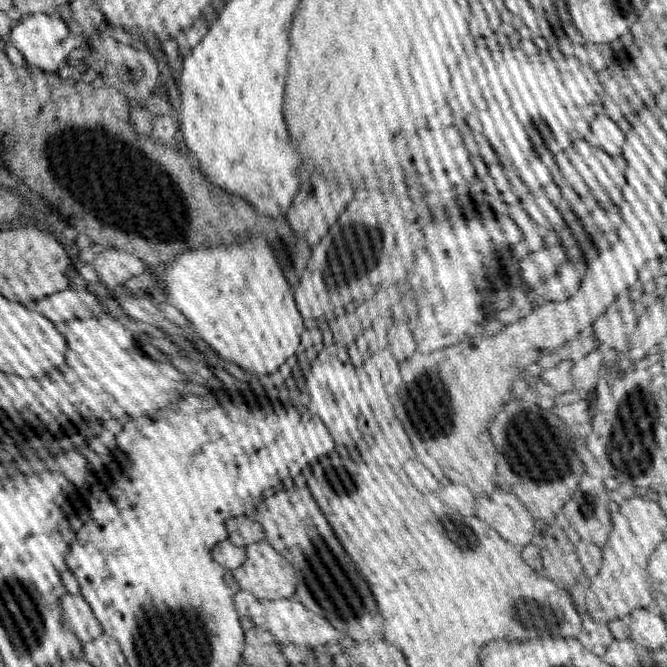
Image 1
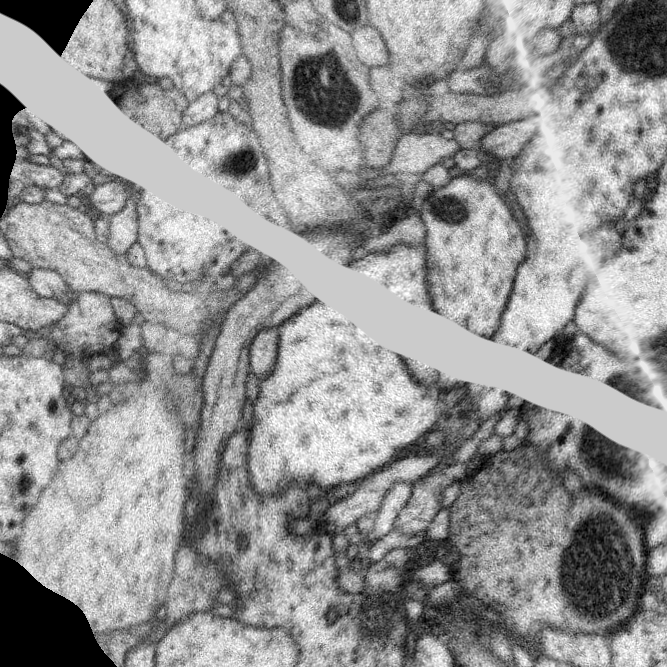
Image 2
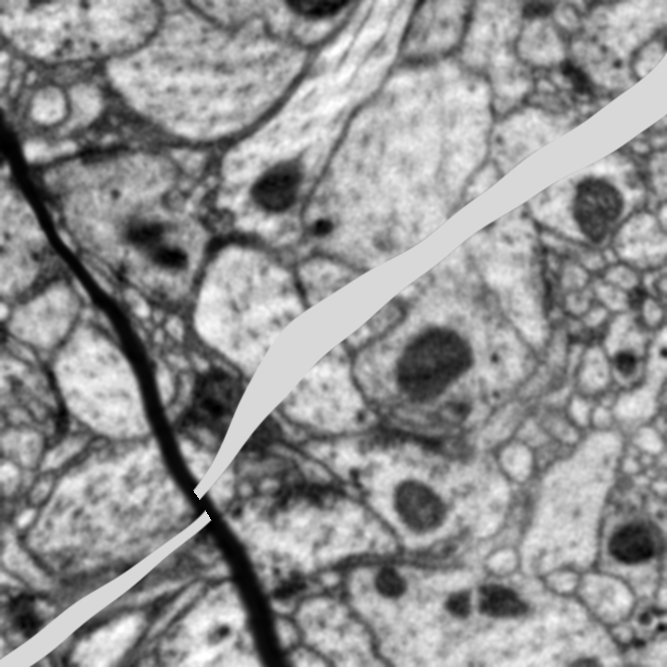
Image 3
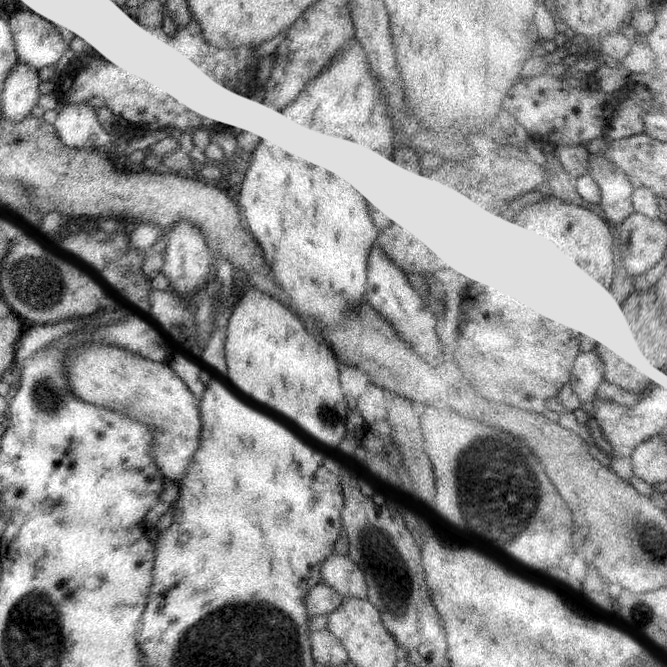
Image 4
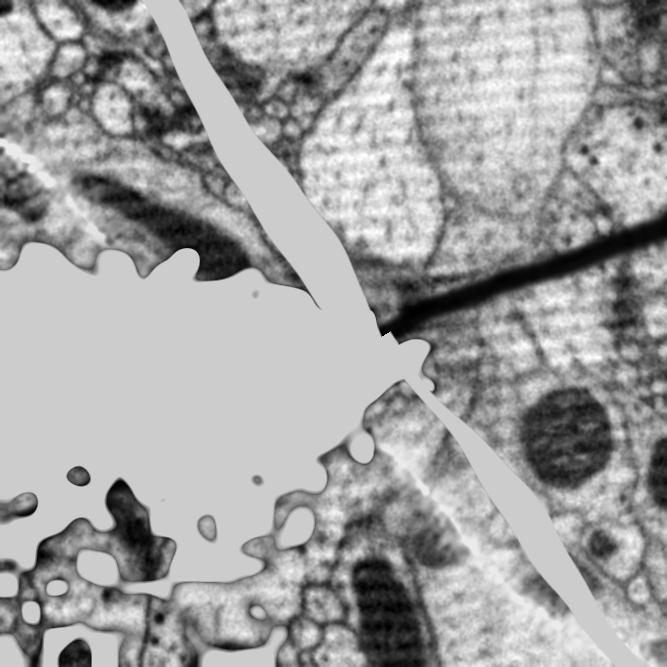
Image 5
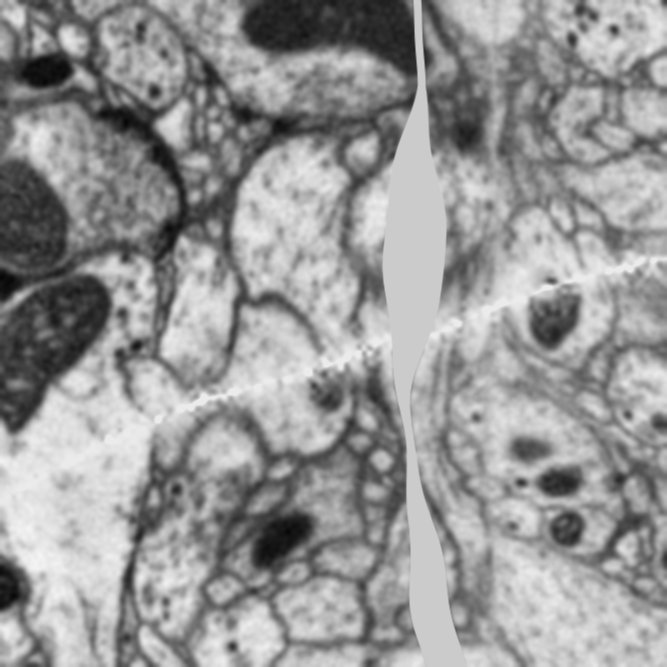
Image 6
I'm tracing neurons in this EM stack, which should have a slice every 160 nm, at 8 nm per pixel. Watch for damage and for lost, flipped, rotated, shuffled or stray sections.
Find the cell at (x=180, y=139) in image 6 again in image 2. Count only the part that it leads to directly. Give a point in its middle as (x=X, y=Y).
(x=416, y=516)

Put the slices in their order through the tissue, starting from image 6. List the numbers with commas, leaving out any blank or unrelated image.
6, 2, 4, 5, 1, 3

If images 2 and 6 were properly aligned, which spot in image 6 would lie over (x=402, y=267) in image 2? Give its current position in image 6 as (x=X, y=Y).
(x=321, y=297)

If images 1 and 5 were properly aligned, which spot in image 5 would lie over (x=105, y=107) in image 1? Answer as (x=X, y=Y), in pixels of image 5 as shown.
(x=185, y=176)

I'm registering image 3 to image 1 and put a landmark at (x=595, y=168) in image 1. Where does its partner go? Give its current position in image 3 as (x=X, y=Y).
(x=646, y=239)

